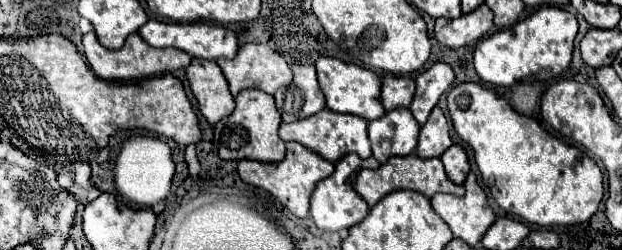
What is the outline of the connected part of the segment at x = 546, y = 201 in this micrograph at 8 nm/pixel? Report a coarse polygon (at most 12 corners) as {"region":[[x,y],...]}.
{"region":[[479,83],[447,95],[497,205],[577,225],[603,199],[581,149]]}

